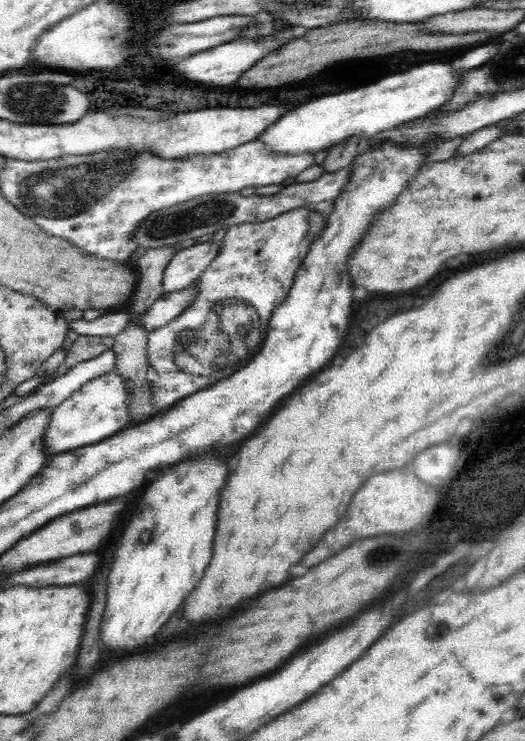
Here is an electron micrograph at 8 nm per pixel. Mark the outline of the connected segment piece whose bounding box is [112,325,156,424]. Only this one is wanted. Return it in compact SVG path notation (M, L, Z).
M131 325L124 332L114 336L112 351L115 356L115 370L126 379L130 394L130 420L139 423L154 416L150 407L151 371L147 361L147 334L138 325Z

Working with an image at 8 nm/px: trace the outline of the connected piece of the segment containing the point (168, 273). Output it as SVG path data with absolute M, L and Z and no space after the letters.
M208 241L197 243L190 248L186 246L178 251L164 270L164 293L185 289L190 283L198 281L202 272L206 272L210 264L216 260L220 250L222 241Z

